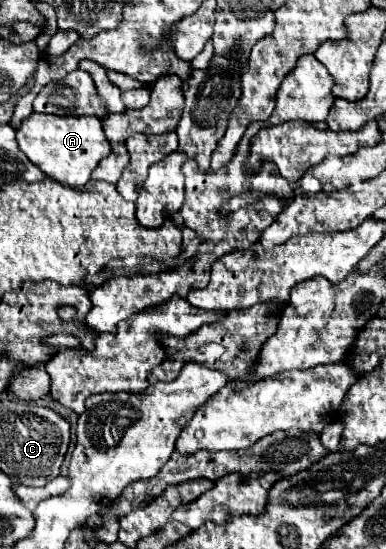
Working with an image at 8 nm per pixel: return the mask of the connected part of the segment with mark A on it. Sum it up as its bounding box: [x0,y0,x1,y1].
[17,112,111,186]

